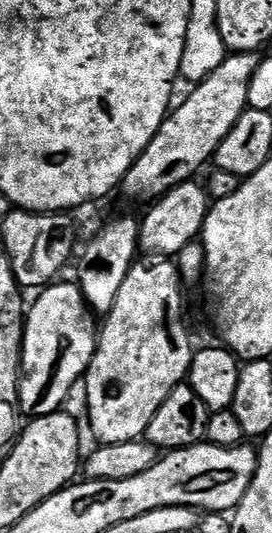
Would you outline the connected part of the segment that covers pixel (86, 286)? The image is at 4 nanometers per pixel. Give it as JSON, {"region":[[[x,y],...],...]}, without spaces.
{"region":[[[111,218],[91,238],[91,243],[78,255],[79,278],[77,285],[96,315],[106,316],[121,292],[121,283],[129,276],[129,268],[140,257],[139,223],[136,218]]]}

